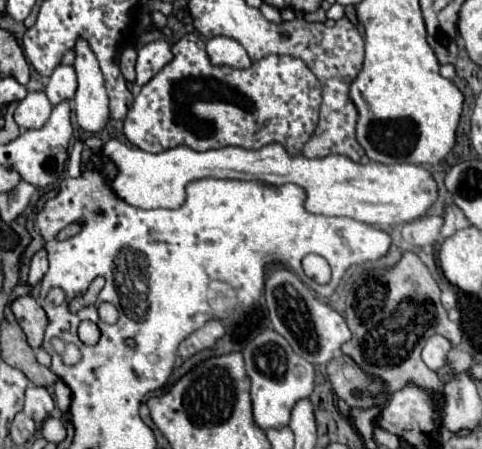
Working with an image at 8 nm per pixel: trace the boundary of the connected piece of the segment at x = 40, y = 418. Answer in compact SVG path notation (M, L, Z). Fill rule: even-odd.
M29 385L27 393L25 393L25 413L35 421L35 423L43 423L51 411L55 409L55 401L49 395L49 391L45 387L37 387L37 385Z

